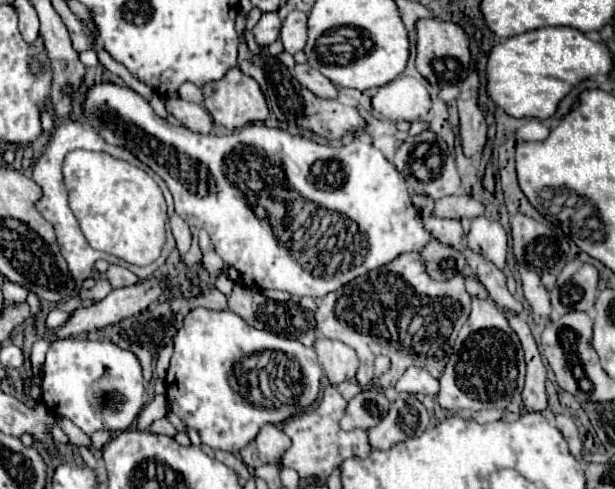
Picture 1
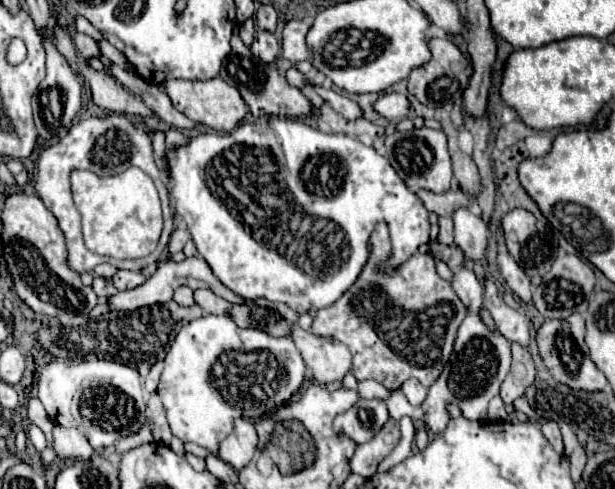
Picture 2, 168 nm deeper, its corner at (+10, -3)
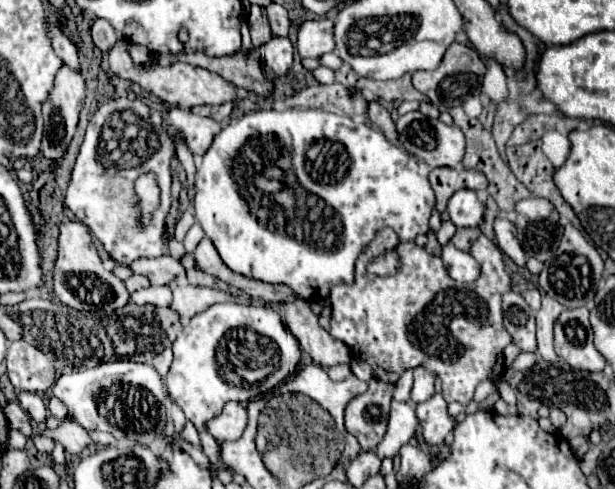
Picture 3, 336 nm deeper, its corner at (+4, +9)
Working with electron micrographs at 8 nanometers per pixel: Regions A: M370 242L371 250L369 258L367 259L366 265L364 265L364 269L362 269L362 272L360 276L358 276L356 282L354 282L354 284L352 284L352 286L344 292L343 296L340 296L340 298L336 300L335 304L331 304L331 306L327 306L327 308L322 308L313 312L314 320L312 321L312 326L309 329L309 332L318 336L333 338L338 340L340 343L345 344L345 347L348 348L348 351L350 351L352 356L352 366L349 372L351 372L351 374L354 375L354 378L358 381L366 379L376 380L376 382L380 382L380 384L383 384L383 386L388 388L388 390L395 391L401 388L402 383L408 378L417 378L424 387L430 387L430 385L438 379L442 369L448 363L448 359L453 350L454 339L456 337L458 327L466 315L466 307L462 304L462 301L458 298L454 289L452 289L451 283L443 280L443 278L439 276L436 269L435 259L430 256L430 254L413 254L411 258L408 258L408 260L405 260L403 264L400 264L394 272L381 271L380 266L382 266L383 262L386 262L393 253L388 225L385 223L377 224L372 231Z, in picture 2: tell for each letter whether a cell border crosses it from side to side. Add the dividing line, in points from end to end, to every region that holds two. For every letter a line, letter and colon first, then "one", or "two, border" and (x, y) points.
A: one

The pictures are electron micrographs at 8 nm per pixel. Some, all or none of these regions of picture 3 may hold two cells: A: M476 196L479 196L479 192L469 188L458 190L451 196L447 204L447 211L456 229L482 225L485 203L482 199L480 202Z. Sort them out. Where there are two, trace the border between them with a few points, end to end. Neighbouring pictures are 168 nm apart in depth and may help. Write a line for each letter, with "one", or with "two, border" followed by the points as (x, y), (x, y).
A: one

